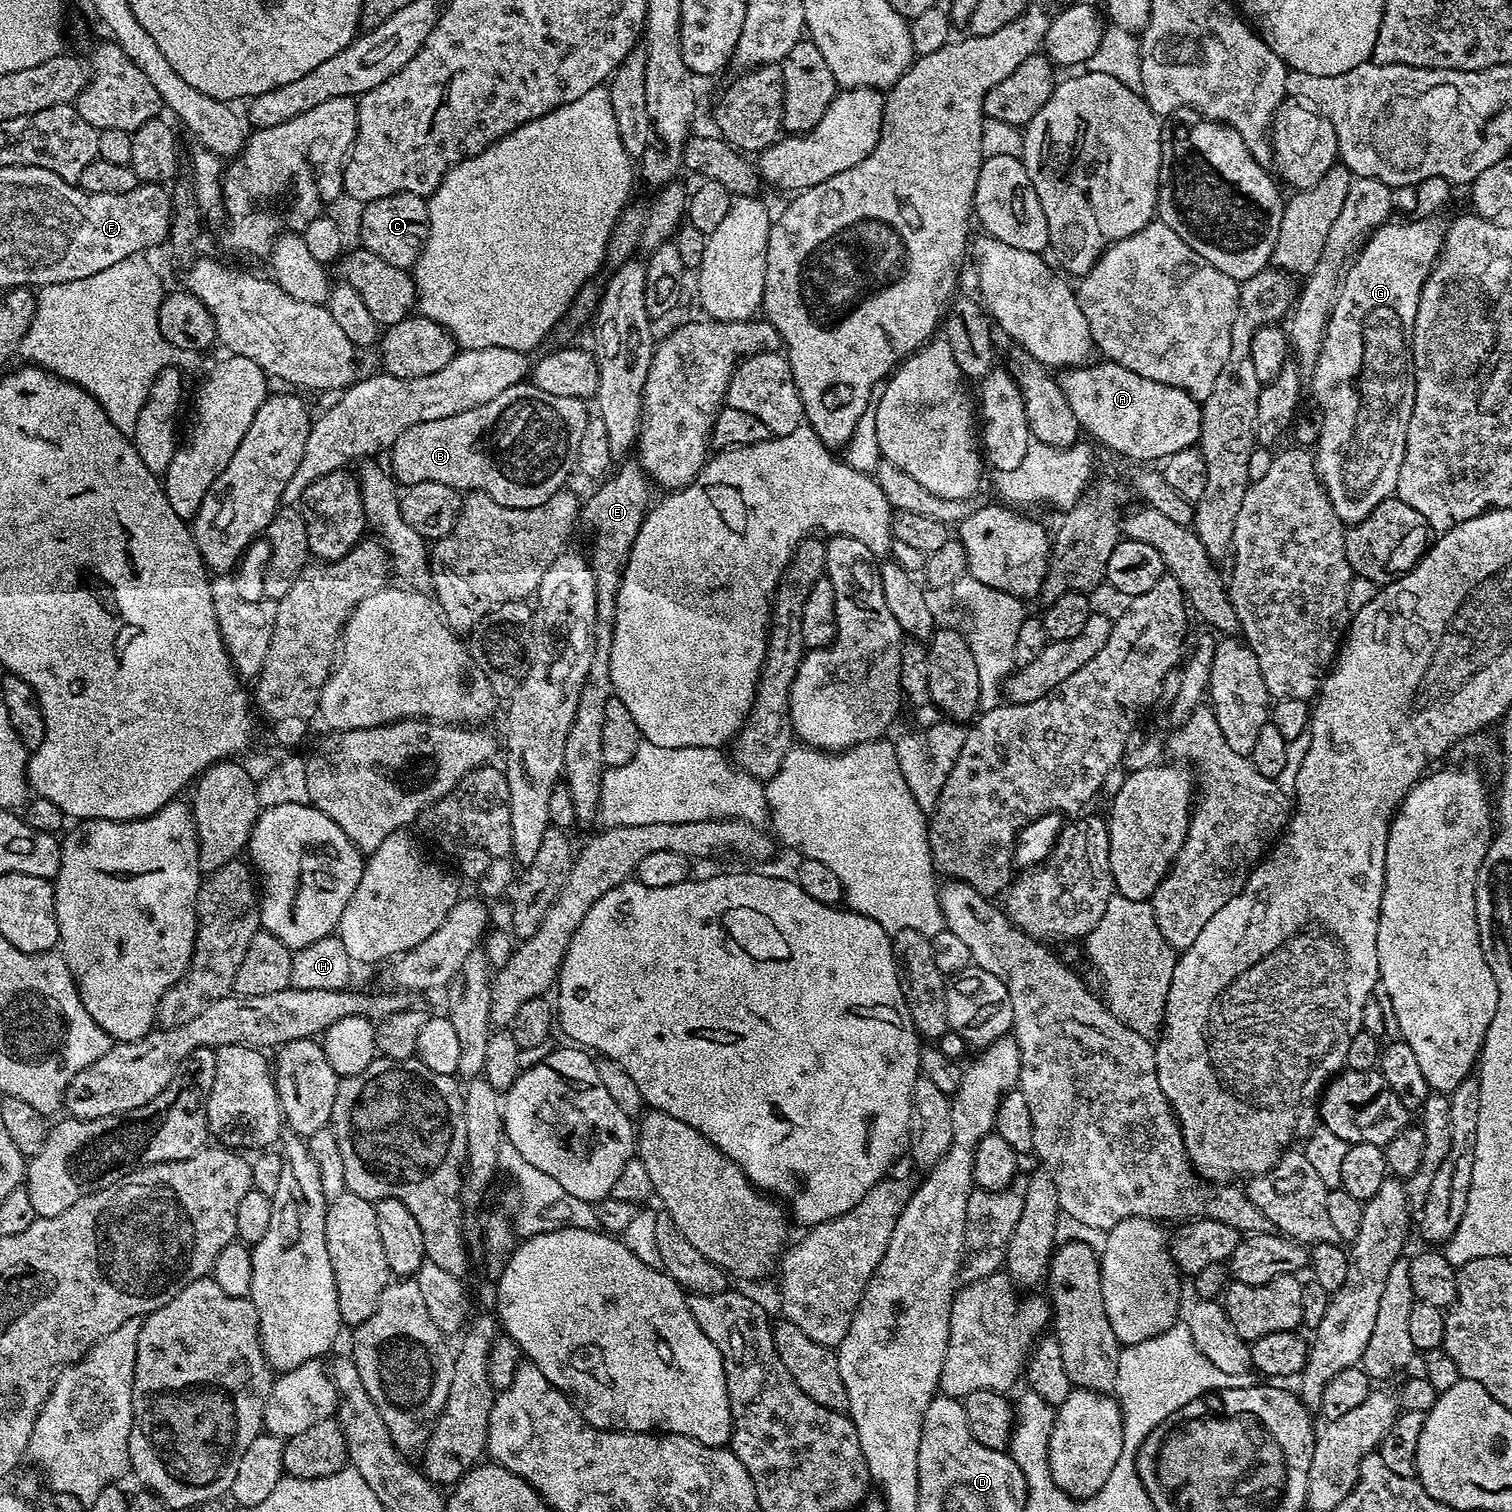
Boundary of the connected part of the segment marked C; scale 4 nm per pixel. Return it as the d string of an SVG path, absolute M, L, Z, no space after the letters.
M399 192L386 198L371 200L363 205L360 216L360 240L378 258L390 262L390 266L411 269L420 256L420 249L428 237L428 201L418 194Z

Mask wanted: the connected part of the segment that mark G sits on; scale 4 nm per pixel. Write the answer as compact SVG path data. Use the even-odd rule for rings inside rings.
M1412 218L1409 224L1395 224L1389 222L1375 229L1372 235L1364 241L1354 259L1349 263L1344 279L1340 282L1340 290L1336 293L1336 301L1332 307L1332 313L1326 326L1326 334L1322 342L1322 350L1318 354L1316 369L1310 374L1312 380L1312 392L1316 395L1315 403L1324 412L1322 418L1322 434L1320 441L1314 446L1314 459L1316 461L1316 473L1320 475L1320 481L1324 484L1326 494L1338 514L1338 518L1343 520L1345 525L1351 526L1362 522L1378 506L1378 502L1389 499L1395 493L1398 482L1398 470L1402 470L1402 458L1404 457L1404 443L1408 433L1408 423L1410 414L1414 406L1414 390L1416 389L1416 379L1412 376L1412 361L1410 359L1410 341L1412 339L1412 327L1414 318L1418 314L1418 300L1422 294L1422 286L1426 278L1432 273L1432 268L1436 264L1436 259L1440 257L1440 250L1444 246L1445 229L1440 228L1439 219L1417 219Z

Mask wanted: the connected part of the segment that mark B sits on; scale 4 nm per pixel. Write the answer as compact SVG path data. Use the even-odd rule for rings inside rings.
M521 382L510 386L510 390L502 390L498 398L490 398L490 402L482 406L474 406L450 418L418 422L402 430L390 449L390 471L404 486L418 482L442 482L442 486L450 486L465 493L485 492L494 498L494 502L498 502L498 506L542 506L546 498L565 487L567 476L572 470L574 472L582 430L590 417L590 412L584 407L585 401L578 398L558 398L555 394L546 394L546 390L538 390L531 382Z

